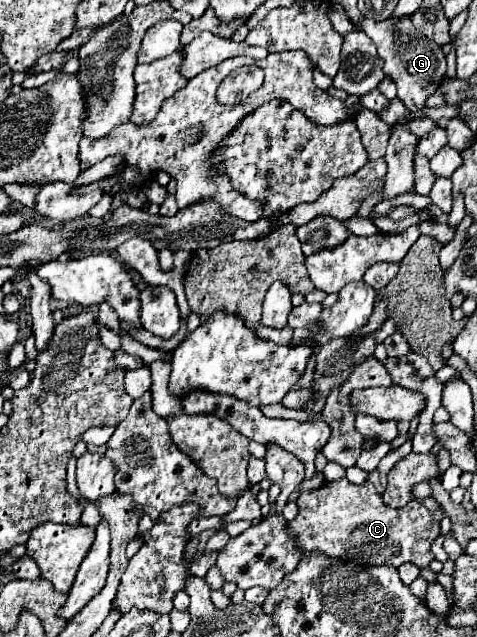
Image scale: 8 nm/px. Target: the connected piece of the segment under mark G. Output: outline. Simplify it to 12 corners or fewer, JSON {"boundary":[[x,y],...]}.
{"boundary":[[410,18],[364,20],[398,98],[422,120],[446,54]]}

